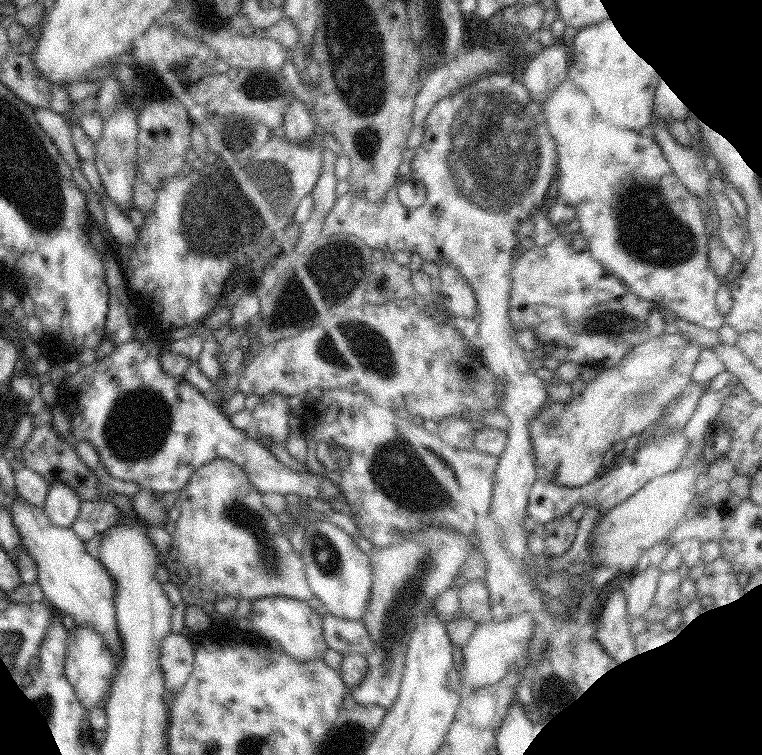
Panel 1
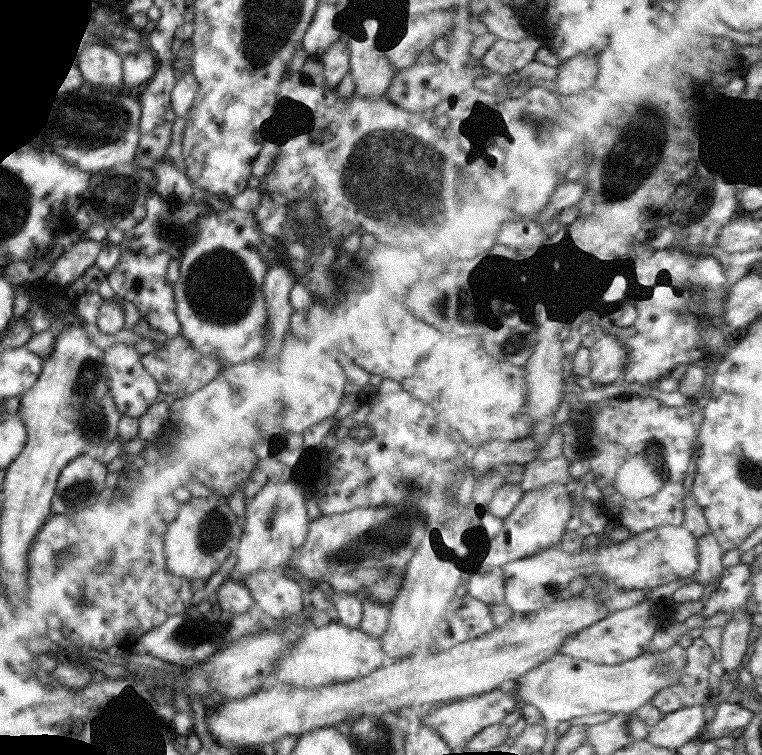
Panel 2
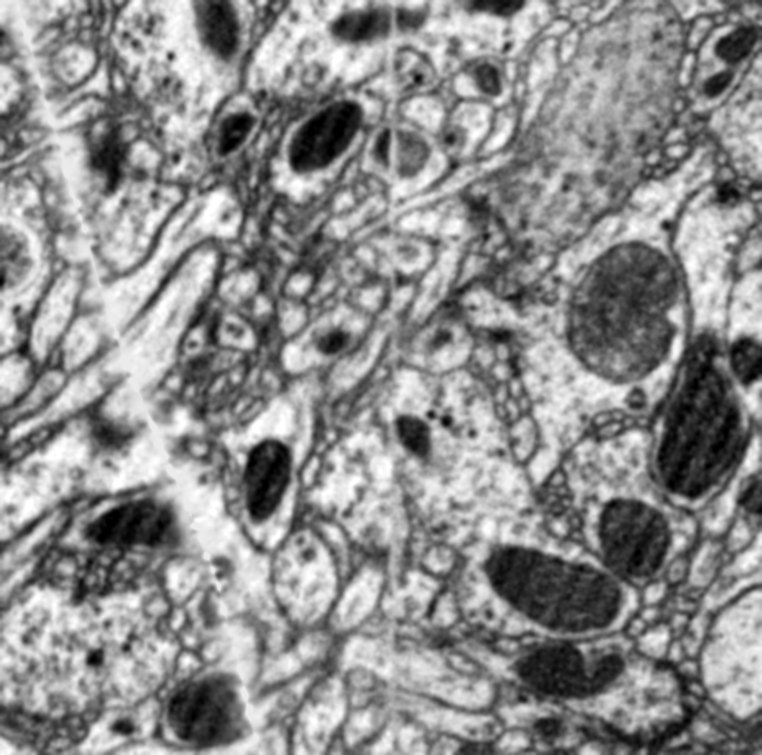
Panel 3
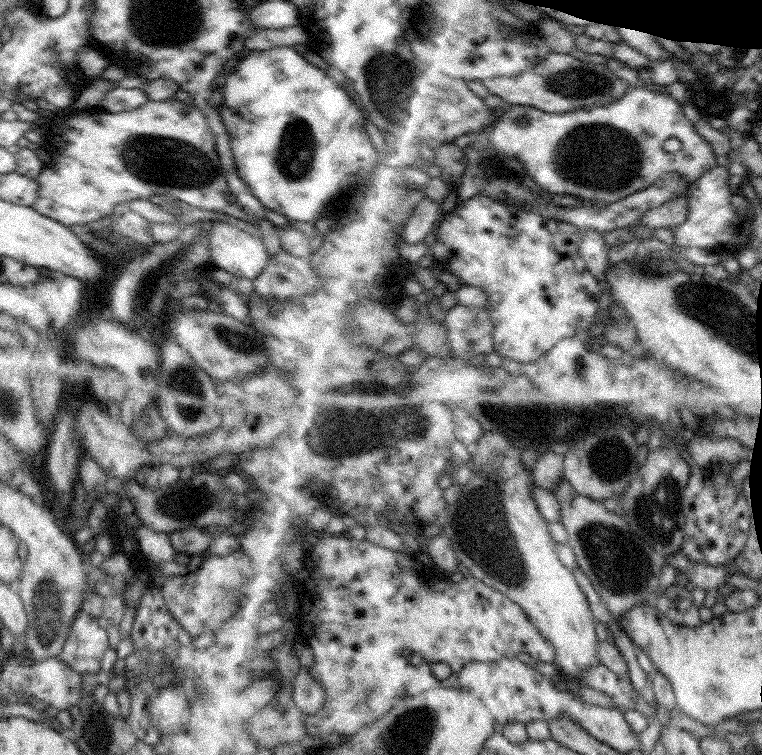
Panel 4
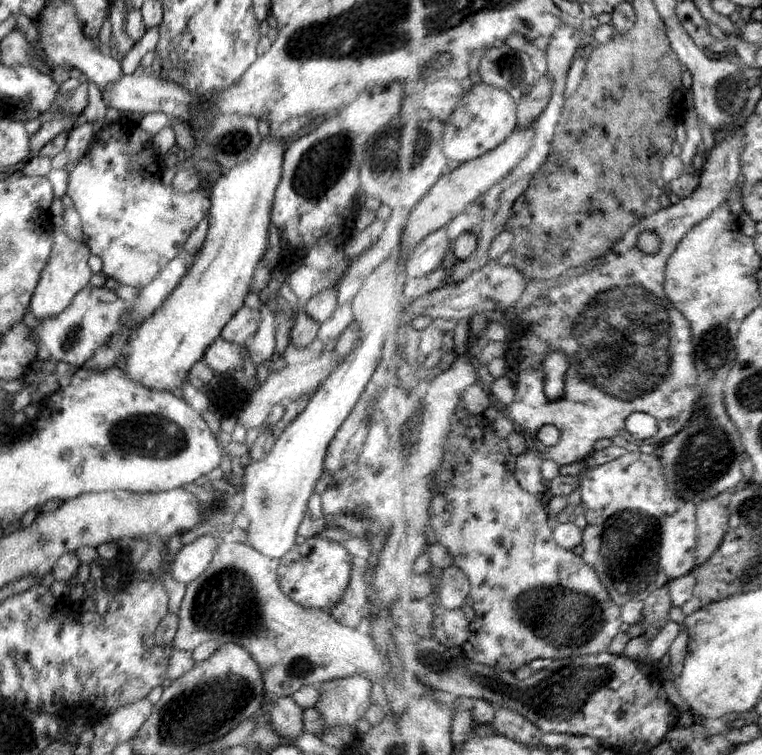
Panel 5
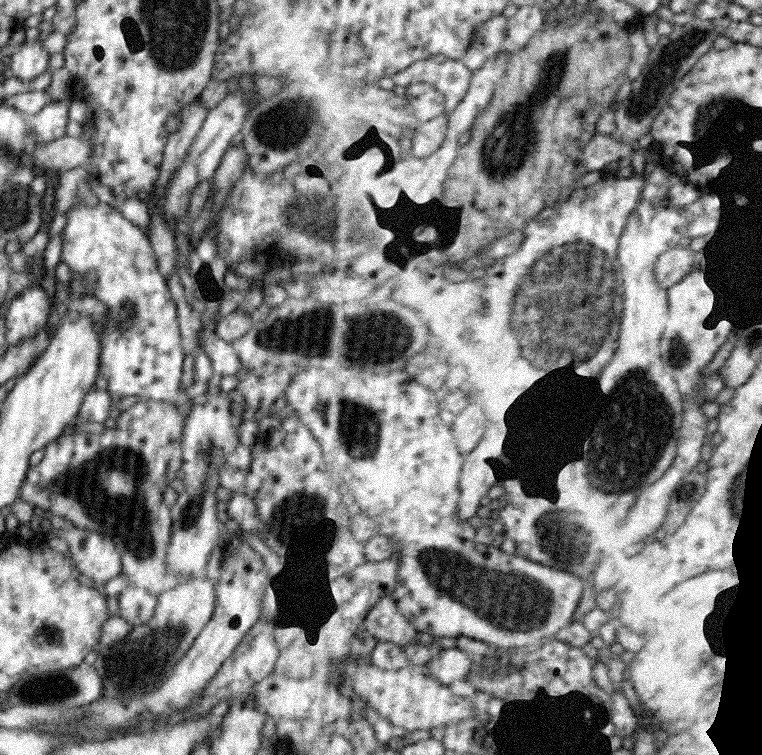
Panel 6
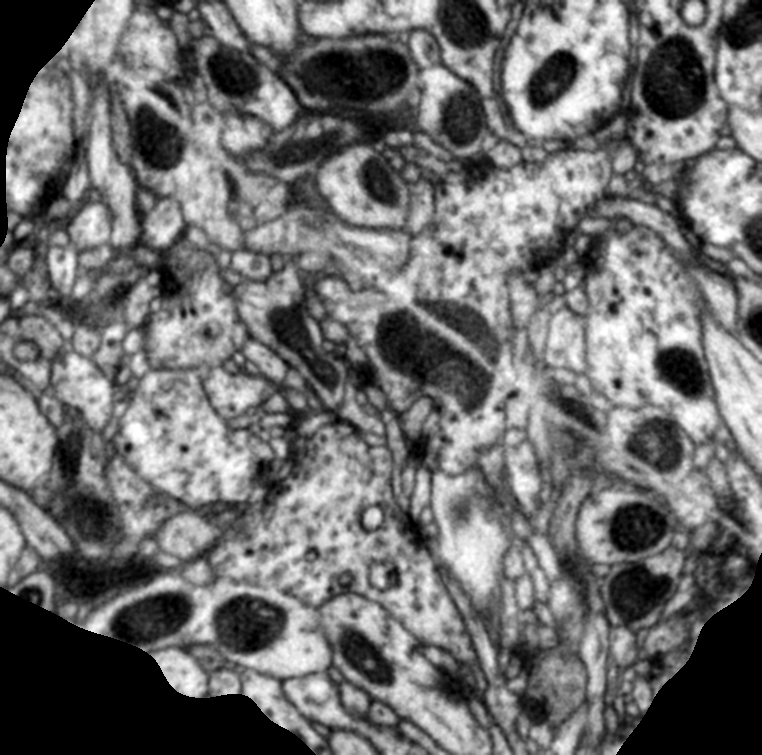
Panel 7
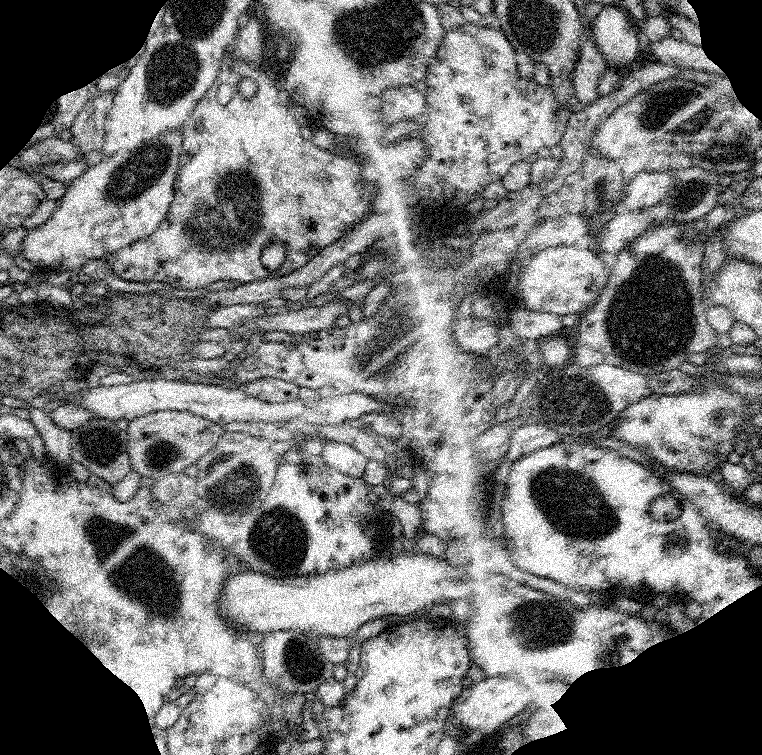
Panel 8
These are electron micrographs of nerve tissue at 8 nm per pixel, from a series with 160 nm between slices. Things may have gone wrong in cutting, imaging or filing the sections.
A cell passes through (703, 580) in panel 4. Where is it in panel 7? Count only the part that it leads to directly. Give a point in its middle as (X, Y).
(621, 645)

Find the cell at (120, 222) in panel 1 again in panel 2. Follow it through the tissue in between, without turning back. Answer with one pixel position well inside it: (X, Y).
(335, 61)

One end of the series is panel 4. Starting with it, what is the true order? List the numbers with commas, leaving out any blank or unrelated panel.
4, 7, 8, 5, 3, 6, 1, 2

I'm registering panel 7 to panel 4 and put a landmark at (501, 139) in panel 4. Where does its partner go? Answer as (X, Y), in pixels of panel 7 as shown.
(704, 178)

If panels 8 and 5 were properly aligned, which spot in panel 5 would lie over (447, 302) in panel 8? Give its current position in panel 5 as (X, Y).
(378, 461)

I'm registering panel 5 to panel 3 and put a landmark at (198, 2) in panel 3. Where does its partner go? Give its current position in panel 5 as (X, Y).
(214, 26)

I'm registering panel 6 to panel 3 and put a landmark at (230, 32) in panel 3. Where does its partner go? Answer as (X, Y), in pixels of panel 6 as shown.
(188, 23)

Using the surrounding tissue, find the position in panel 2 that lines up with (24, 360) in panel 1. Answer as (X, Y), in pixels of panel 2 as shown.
(164, 144)

